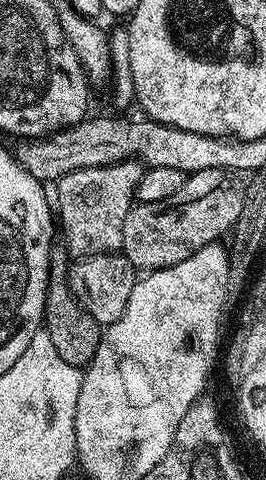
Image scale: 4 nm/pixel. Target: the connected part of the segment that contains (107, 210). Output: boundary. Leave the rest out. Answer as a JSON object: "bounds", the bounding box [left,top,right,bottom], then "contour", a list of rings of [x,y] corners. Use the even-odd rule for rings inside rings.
{"bounds":[55,159,142,258],"contour":[[[132,159],[118,164],[108,164],[102,168],[81,168],[78,172],[62,176],[60,180],[56,181],[55,212],[59,217],[60,235],[61,232],[65,235],[63,247],[70,257],[80,258],[108,252],[121,252],[123,222],[127,222],[127,214],[133,209],[142,171],[141,162]]]}

